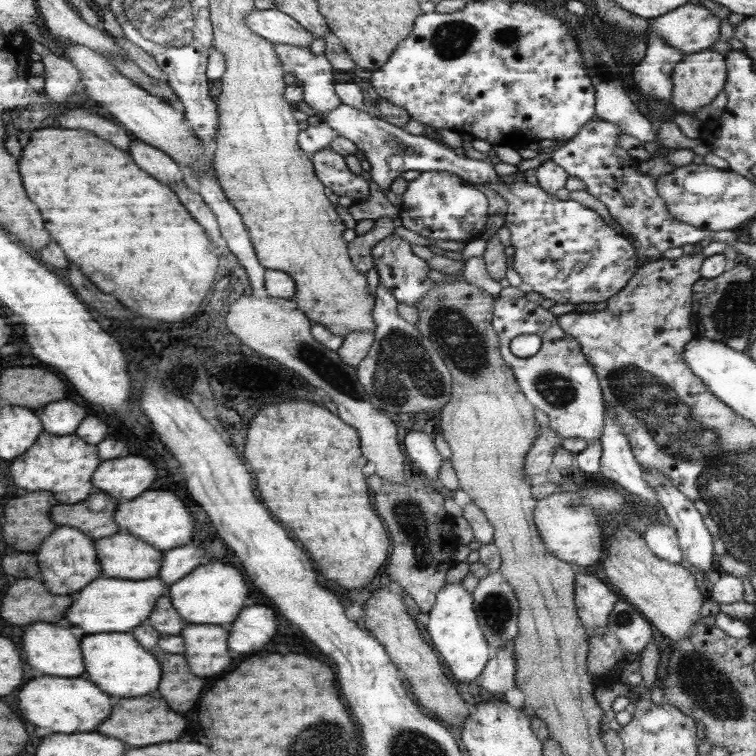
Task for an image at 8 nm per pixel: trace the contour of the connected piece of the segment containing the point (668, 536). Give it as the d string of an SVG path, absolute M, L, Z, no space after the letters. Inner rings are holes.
M657 521L650 523L646 533L643 533L643 537L651 551L661 559L667 559L668 562L686 566L686 555L679 546L678 532L670 523L668 525Z

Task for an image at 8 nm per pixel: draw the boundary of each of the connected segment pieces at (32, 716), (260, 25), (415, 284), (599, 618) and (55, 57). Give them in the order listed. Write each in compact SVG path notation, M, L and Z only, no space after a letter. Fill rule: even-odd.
M40 676L24 684L24 690L18 694L18 710L24 714L24 720L42 726L52 728L54 732L84 732L84 730L96 730L98 724L102 724L110 712L112 712L112 698L104 690L100 690L94 682L84 678L58 678L58 676Z
M256 9L247 15L246 21L256 34L263 35L271 43L309 46L315 39L307 27L278 9Z
M395 233L374 245L371 255L374 257L379 282L382 282L382 285L390 291L390 294L394 295L394 299L398 303L417 305L420 299L426 296L428 291L434 287L434 281L428 278L428 271L431 267L428 266L427 261L418 258L412 251L411 244Z
M580 571L576 573L576 606L586 629L603 635L617 602L618 596L600 578Z
M30 39L32 52L40 55L40 60L44 64L46 93L54 104L66 103L74 92L82 90L82 79L76 66L62 55L52 52L49 47L42 43Z

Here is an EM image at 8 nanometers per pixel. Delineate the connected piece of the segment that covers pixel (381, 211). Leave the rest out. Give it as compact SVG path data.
M362 171L362 177L369 183L370 198L364 204L353 203L348 207L350 214L358 222L362 219L382 220L384 216L401 215L401 207L394 206L378 184L374 183L369 171Z

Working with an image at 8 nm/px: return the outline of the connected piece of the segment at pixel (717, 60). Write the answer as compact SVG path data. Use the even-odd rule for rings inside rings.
M704 50L699 53L683 54L683 61L675 67L673 94L670 103L681 112L690 112L710 104L723 91L727 79L727 65L725 56Z

